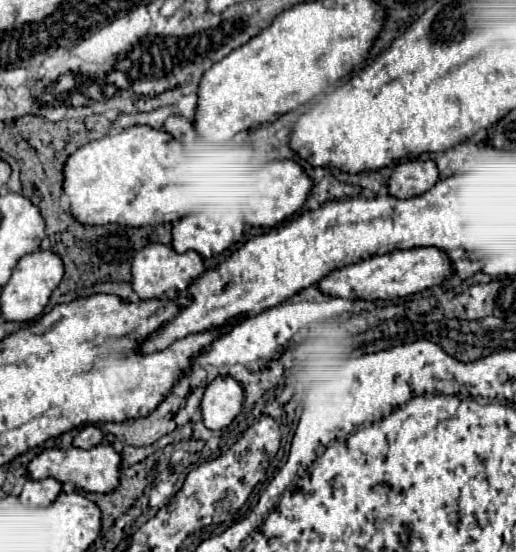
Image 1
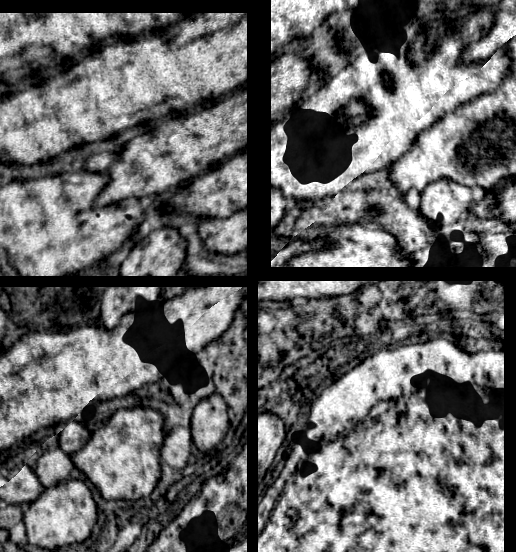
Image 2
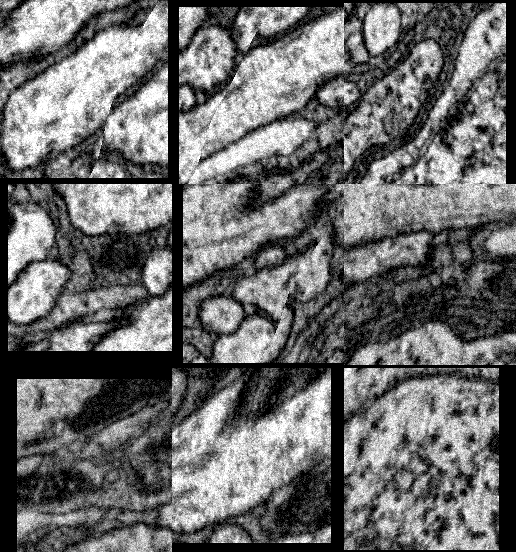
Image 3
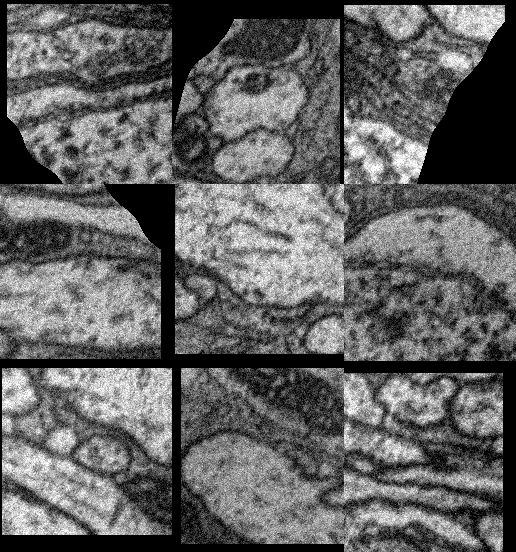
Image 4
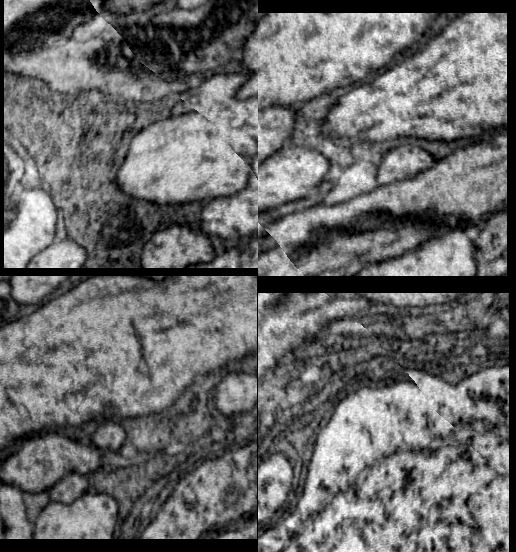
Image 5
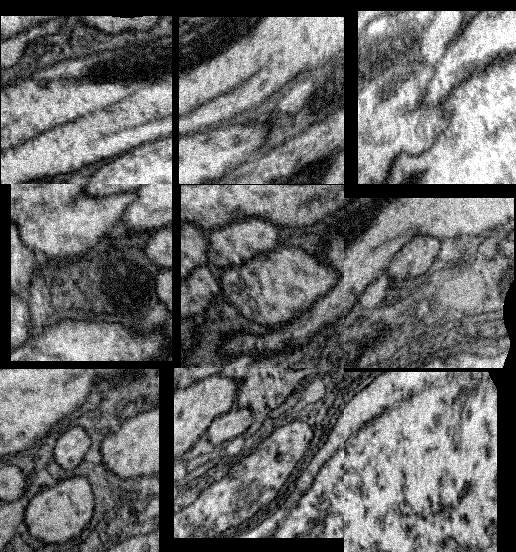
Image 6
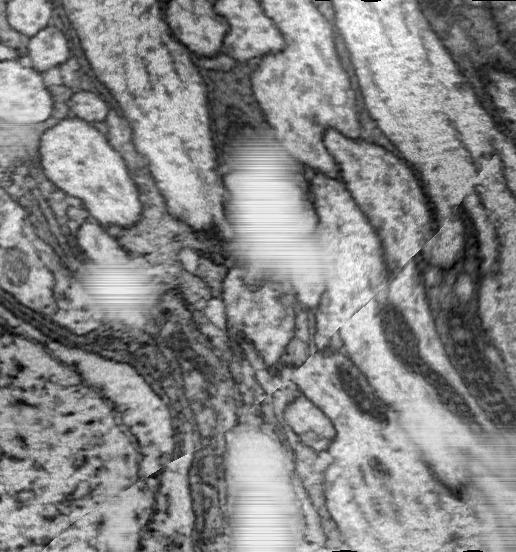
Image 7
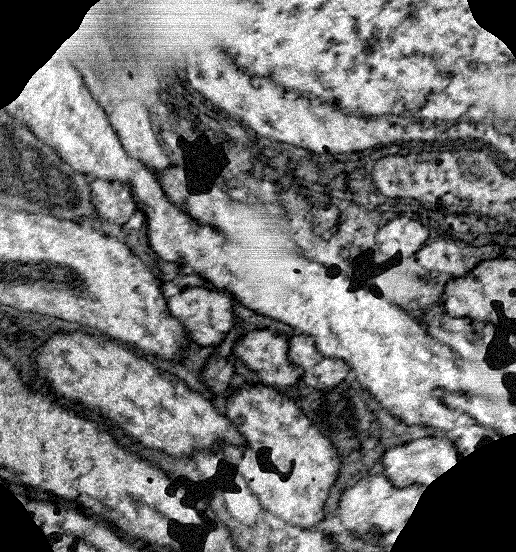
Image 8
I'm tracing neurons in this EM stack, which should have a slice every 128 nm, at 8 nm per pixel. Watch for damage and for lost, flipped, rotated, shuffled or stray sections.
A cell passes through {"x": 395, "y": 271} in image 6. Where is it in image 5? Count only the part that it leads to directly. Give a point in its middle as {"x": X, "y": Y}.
{"x": 401, "y": 164}

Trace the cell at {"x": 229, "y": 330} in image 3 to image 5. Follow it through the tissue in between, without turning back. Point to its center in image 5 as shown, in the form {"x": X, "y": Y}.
{"x": 70, "y": 490}

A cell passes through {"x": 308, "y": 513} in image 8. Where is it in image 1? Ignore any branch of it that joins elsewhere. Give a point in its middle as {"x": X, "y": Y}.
{"x": 138, "y": 177}

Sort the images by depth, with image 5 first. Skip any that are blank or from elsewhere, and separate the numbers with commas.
5, 4, 1, 3, 8, 2, 7, 6

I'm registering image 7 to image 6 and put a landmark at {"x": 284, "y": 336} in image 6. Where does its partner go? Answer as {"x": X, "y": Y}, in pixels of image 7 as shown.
{"x": 214, "y": 287}

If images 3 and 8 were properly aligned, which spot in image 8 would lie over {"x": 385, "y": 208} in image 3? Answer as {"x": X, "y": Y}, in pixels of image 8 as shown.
{"x": 161, "y": 216}

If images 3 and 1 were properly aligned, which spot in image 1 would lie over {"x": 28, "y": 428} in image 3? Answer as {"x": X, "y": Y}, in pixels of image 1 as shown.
{"x": 17, "y": 40}

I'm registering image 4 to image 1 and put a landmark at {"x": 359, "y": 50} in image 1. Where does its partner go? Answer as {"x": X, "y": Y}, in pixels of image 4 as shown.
{"x": 122, "y": 336}

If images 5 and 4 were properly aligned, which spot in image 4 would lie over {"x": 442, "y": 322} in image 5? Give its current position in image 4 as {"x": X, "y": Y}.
{"x": 376, "y": 57}

